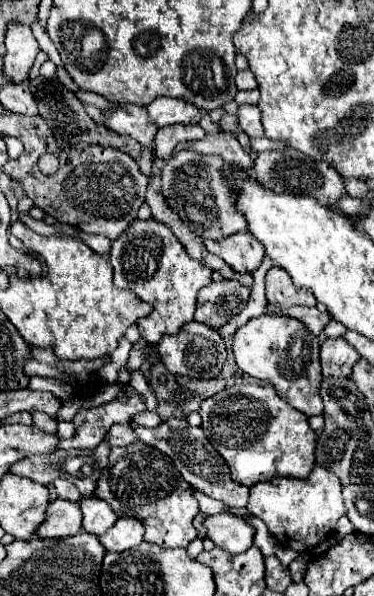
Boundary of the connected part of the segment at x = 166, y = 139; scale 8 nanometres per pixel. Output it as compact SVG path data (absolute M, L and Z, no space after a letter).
M193 123L193 125L167 125L157 131L155 141L153 141L153 153L155 153L155 157L167 159L185 141L203 139L203 137L205 137L205 131L197 123Z

